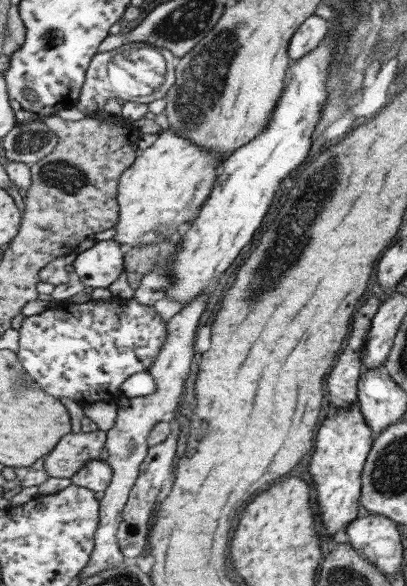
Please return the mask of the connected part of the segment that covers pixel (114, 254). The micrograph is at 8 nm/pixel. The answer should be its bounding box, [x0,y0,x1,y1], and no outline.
[71,241,124,288]

